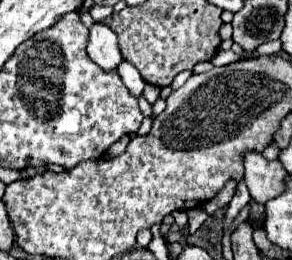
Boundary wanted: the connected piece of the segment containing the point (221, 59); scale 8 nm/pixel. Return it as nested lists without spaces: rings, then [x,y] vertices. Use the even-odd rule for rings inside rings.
[[[219,50],[215,54],[214,58],[212,58],[211,63],[215,67],[221,67],[237,62],[238,60],[240,60],[240,56],[238,56],[238,54],[234,53],[232,50],[228,51]]]

